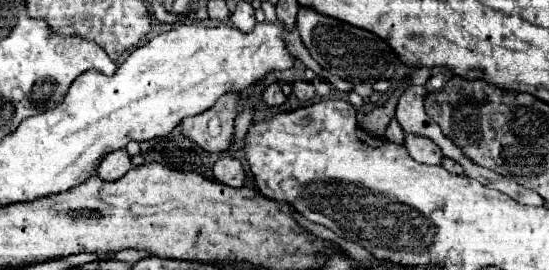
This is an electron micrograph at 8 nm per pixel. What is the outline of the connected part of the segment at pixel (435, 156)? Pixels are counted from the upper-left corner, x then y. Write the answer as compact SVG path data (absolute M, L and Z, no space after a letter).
M405 134L405 148L409 150L413 160L423 164L441 164L443 160L443 152L439 150L439 146L435 146L435 142L427 138Z

